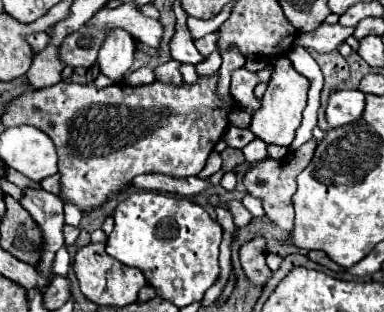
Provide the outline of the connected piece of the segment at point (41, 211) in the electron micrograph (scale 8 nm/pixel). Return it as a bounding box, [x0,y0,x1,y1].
[20,189,64,277]

